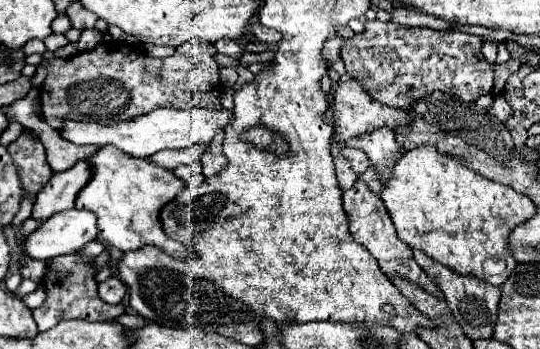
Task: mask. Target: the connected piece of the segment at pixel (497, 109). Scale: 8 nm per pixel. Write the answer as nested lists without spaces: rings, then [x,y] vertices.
[[[498,96],[498,98],[494,98],[494,104],[492,104],[492,108],[488,110],[492,116],[496,116],[498,120],[502,120],[502,122],[506,122],[508,118],[510,118],[510,114],[512,114],[512,108],[508,106],[508,102],[502,98],[502,96]]]

